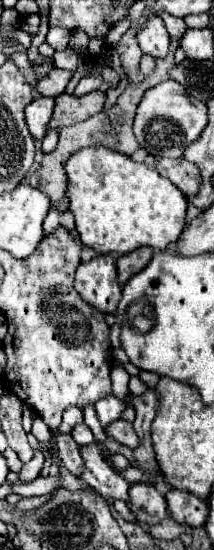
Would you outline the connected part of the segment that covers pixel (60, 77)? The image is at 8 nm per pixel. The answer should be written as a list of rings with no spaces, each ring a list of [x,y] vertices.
[[[53,68],[47,76],[43,76],[41,80],[37,80],[37,84],[35,84],[35,94],[37,94],[37,96],[57,98],[59,94],[65,92],[65,86],[67,86],[67,82],[71,80],[71,76],[73,76],[73,72],[69,72],[69,70]]]

